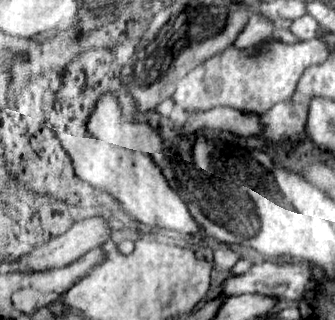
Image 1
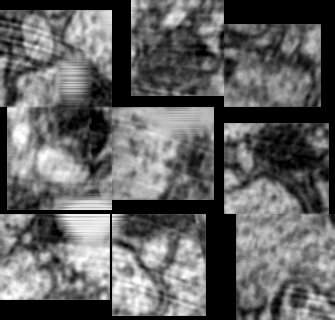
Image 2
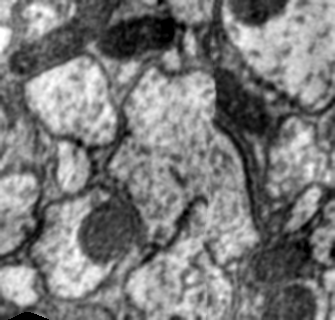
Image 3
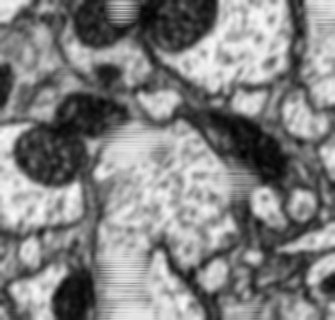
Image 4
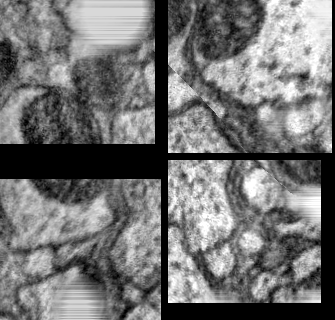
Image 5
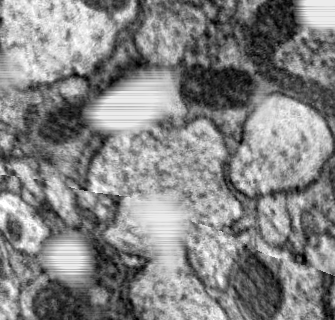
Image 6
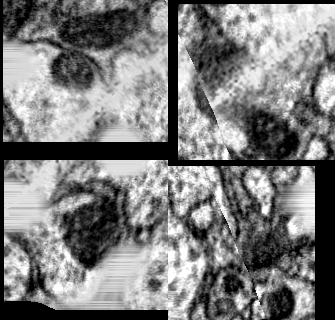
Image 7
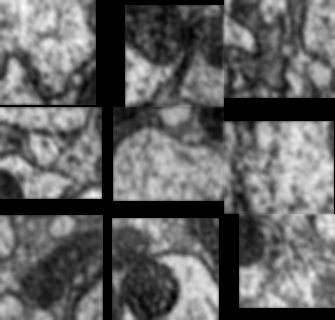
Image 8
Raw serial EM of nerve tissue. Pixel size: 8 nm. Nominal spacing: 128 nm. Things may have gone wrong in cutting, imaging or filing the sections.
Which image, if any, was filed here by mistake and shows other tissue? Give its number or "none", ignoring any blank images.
1

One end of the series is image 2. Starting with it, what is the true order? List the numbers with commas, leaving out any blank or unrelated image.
2, 3, 6, 7, 8, 4, 5

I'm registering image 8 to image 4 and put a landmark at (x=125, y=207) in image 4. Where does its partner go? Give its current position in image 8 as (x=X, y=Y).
(x=55, y=17)

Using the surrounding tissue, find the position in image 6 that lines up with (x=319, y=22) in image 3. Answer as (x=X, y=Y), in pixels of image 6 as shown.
(x=33, y=10)

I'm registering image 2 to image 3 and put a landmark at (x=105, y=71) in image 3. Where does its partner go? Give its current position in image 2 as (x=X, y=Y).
(x=134, y=244)

